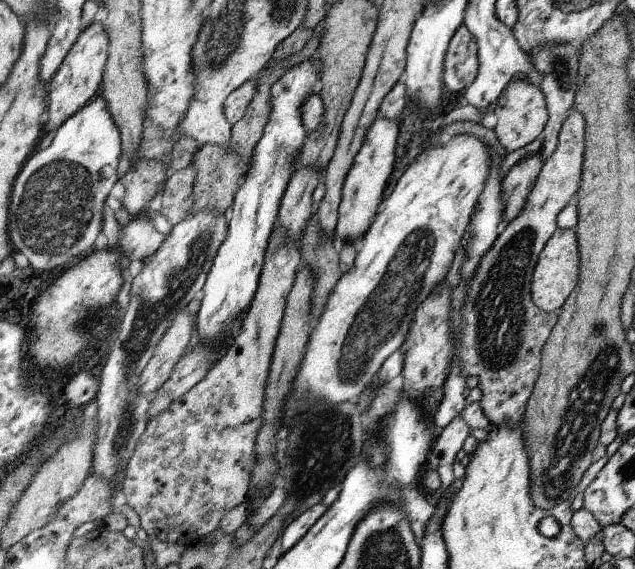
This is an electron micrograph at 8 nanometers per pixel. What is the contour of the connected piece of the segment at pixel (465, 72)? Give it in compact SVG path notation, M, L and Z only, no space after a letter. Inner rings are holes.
M463 24L451 37L444 61L443 84L452 93L467 90L479 73L479 42Z

